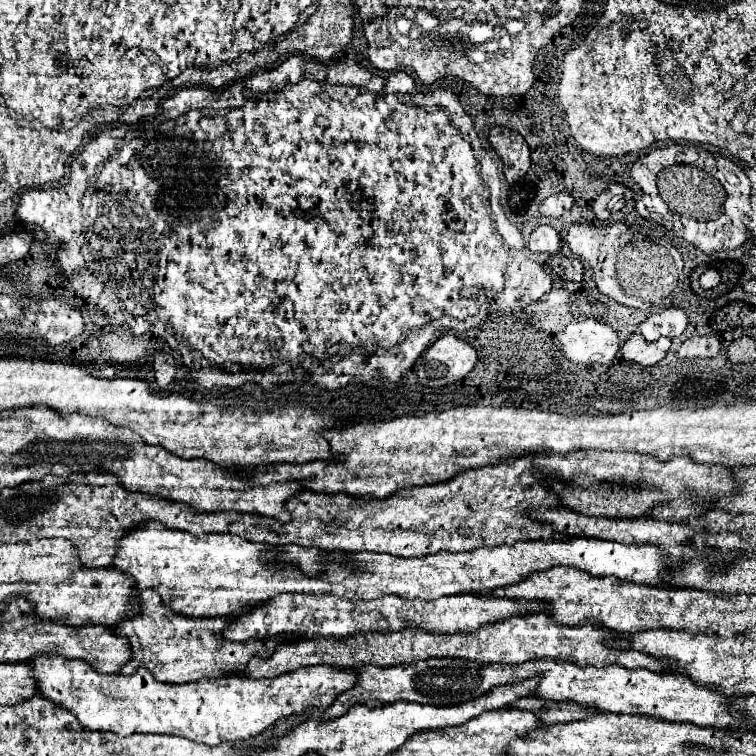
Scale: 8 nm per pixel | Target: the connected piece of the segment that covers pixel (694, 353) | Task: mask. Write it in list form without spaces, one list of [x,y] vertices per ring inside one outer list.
[[[691,336],[675,350],[677,358],[713,358],[721,350],[721,342],[715,336]]]

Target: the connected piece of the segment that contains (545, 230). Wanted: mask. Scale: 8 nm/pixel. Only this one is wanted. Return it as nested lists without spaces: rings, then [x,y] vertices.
[[[537,226],[529,236],[529,250],[531,252],[555,254],[561,250],[561,246],[563,246],[563,240],[557,234],[557,230],[551,226]]]

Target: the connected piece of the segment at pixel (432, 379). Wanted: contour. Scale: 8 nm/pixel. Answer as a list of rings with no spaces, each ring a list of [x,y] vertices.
[[[445,334],[425,350],[417,364],[417,376],[423,386],[439,388],[465,378],[475,366],[475,348],[453,334]]]

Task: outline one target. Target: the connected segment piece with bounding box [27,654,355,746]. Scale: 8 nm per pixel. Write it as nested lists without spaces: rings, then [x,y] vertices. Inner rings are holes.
[[[39,654],[27,660],[27,664],[31,666],[31,670],[35,670],[35,682],[39,682],[39,694],[55,702],[55,706],[71,710],[71,714],[75,714],[75,718],[87,730],[109,730],[117,736],[129,736],[133,732],[173,734],[173,736],[183,736],[187,740],[209,744],[209,746],[217,746],[225,740],[229,742],[249,740],[269,730],[279,718],[299,714],[309,706],[327,708],[337,698],[337,694],[345,692],[355,684],[355,674],[351,670],[335,670],[325,664],[309,666],[295,672],[285,672],[275,678],[255,680],[247,676],[219,676],[219,678],[203,678],[191,684],[163,684],[153,680],[153,676],[143,668],[139,668],[131,676],[99,674],[81,660],[67,660],[63,656],[47,656],[47,654]]]

